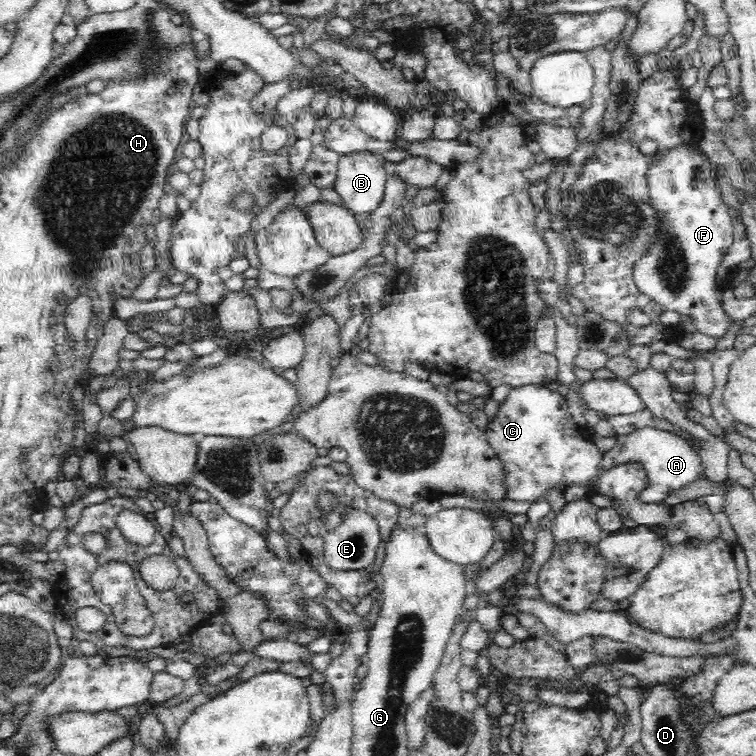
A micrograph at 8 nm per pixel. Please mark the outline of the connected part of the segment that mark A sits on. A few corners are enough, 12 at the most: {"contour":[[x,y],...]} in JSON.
{"contour":[[658,426],[615,434],[608,469],[640,463],[644,504],[661,504],[700,476],[684,436]]}

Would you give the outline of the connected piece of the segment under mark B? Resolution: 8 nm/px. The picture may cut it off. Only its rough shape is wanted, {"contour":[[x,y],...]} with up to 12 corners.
{"contour":[[339,155],[332,188],[368,215],[384,196],[378,155]]}

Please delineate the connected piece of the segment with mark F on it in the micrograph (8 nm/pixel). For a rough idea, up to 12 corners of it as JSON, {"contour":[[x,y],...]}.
{"contour":[[692,149],[648,178],[664,218],[636,285],[720,339],[732,221]]}

